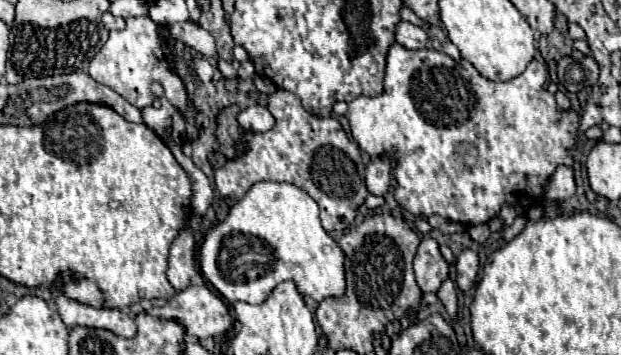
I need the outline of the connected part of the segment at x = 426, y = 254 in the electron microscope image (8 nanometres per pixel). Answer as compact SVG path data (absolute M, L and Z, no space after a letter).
M424 237L414 257L416 283L422 293L436 293L444 279L448 279L448 263L438 251L438 243L432 237Z

